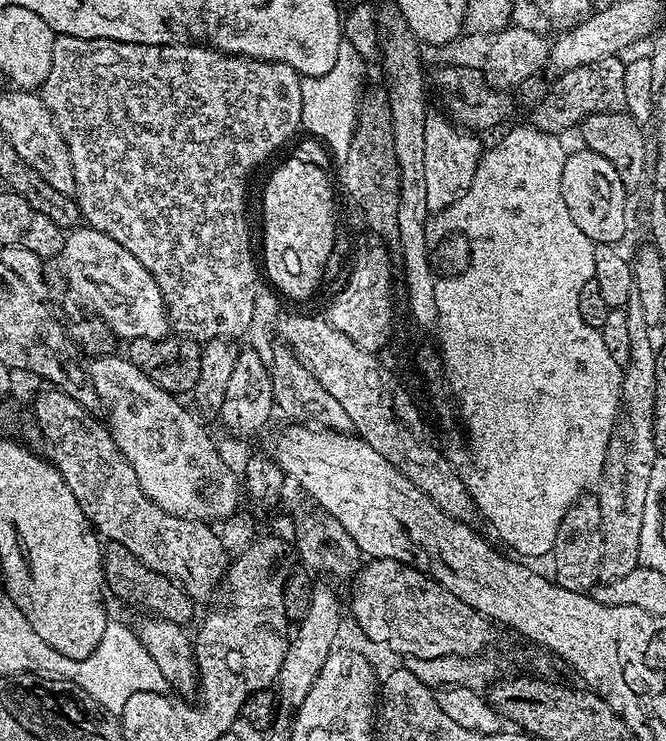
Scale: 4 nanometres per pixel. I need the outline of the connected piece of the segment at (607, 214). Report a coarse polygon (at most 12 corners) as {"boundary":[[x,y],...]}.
{"boundary":[[585,147],[560,175],[566,210],[593,244],[628,228],[618,170]]}

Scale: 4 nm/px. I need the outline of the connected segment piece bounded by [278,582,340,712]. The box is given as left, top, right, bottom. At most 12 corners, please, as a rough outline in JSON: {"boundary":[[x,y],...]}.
{"boundary":[[311,587],[288,641],[279,705],[298,709],[340,636],[340,600]]}

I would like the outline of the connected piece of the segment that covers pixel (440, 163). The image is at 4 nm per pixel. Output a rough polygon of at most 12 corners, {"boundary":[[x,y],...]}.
{"boundary":[[447,115],[426,118],[426,206],[470,190],[479,135]]}

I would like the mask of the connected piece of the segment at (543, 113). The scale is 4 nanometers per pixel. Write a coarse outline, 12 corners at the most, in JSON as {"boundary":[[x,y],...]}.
{"boundary":[[619,55],[551,81],[531,127],[564,134],[623,112]]}

